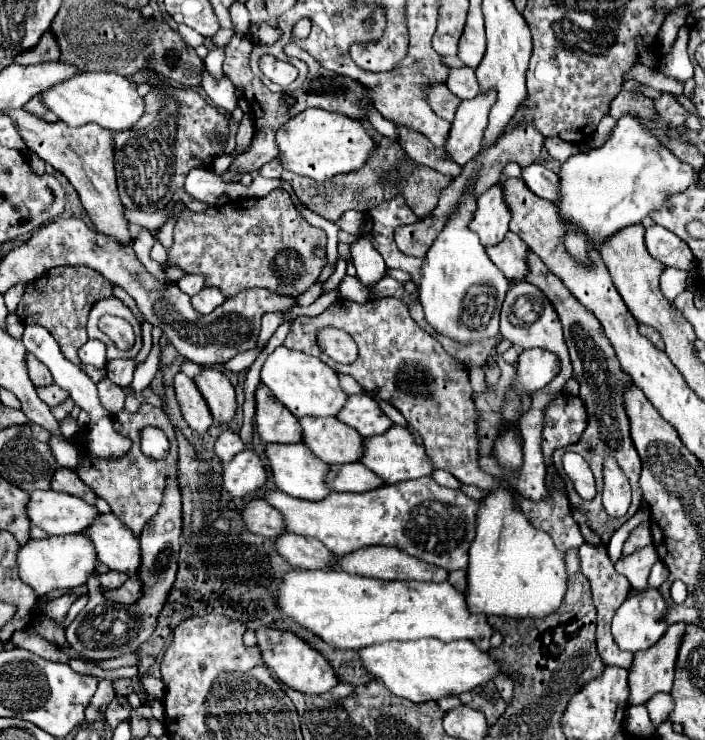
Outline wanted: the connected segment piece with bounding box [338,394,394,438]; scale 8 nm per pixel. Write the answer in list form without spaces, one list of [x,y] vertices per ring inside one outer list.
[[[350,396],[344,410],[338,414],[338,420],[356,428],[362,436],[376,436],[390,430],[394,422],[380,410],[372,396]]]

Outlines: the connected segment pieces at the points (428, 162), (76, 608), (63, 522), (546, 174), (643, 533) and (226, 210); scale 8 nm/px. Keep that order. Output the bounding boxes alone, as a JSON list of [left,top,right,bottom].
[[396,126,460,176],[62,596,88,628],[28,490,100,536],[522,164,558,202],[624,522,652,554],[168,190,326,298]]

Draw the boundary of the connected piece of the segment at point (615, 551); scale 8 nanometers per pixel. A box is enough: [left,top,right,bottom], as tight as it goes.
[608,534,624,562]

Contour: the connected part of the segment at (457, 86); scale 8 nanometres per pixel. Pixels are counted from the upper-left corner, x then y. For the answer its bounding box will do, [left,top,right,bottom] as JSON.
[446,68,480,100]

